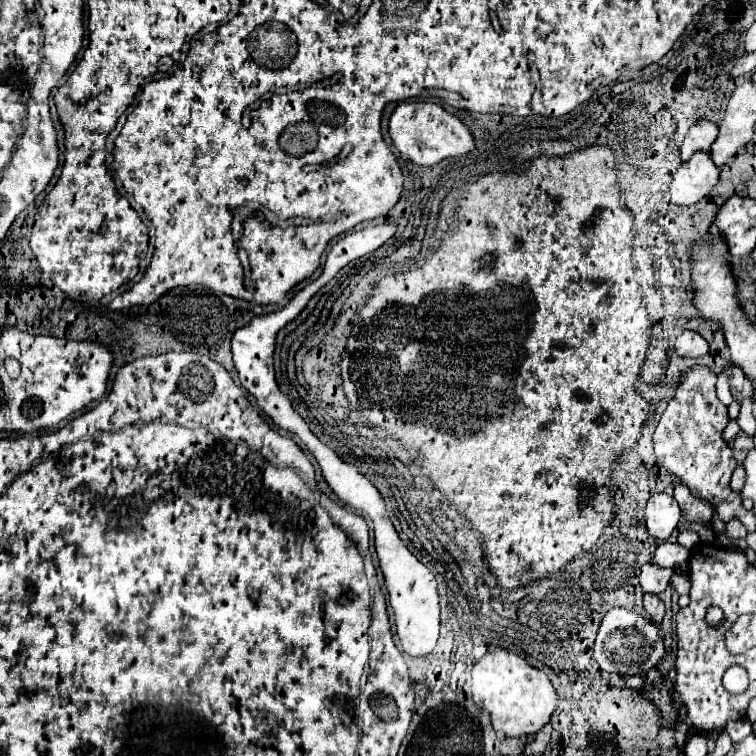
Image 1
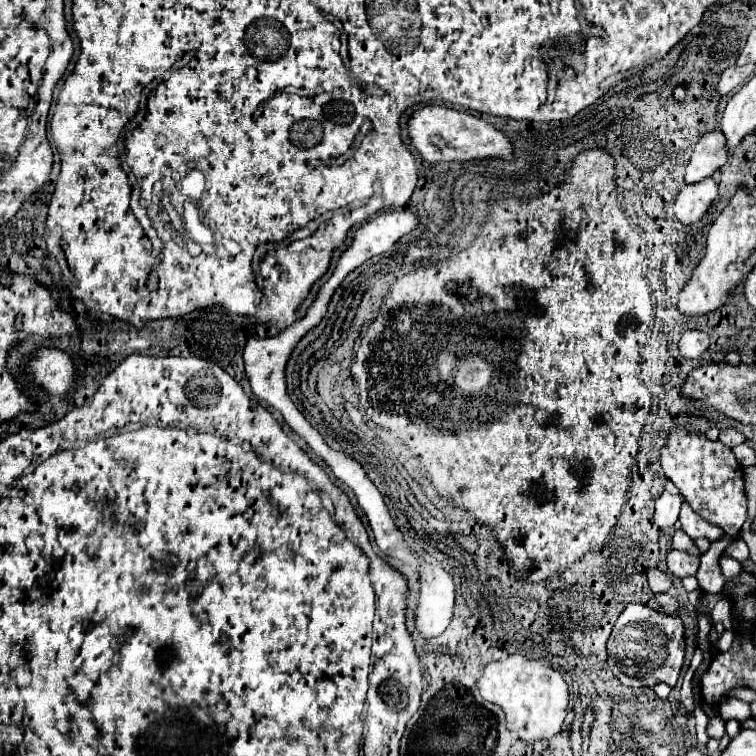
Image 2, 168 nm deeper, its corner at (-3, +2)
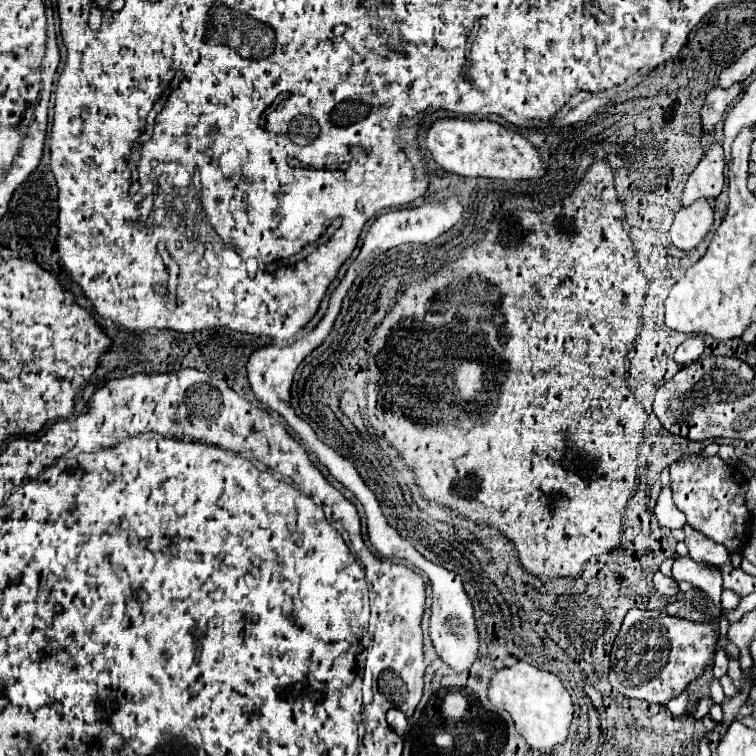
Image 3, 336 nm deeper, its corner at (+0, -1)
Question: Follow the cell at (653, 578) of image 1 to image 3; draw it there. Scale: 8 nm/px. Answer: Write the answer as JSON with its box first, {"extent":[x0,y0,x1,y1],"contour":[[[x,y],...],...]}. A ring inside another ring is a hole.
{"extent":[653,572,679,596],"contour":[[[661,572],[655,574],[653,584],[655,584],[655,588],[657,588],[661,594],[665,594],[665,596],[675,596],[675,594],[679,594],[679,584],[677,584],[671,576],[663,576]]]}

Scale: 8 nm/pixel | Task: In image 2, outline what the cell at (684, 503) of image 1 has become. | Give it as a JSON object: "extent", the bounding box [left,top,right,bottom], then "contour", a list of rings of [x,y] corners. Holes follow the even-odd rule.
{"extent":[680,501,724,541],"contour":[[[684,501],[682,503],[682,511],[680,511],[680,523],[682,523],[682,529],[686,531],[686,535],[690,535],[692,539],[698,539],[698,537],[706,537],[710,541],[716,541],[724,535],[724,531],[718,527],[718,525],[712,525],[708,521],[704,521],[698,513],[692,511],[692,507]]]}

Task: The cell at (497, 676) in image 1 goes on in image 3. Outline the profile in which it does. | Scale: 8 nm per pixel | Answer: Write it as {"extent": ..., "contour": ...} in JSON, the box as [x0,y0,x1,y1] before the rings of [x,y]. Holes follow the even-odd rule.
{"extent":[489,662,573,752],"contour":[[[517,662],[511,668],[497,670],[489,684],[489,700],[511,714],[517,732],[527,740],[531,748],[549,752],[553,746],[565,742],[573,720],[573,702],[561,680],[551,672],[527,662]]]}

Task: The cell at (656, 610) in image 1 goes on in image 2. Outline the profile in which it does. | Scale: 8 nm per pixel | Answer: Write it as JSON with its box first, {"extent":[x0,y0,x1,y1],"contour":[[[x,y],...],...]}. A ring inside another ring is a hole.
{"extent":[656,593,678,615],"contour":[[[660,593],[660,595],[656,595],[656,601],[658,601],[662,613],[676,615],[676,611],[678,611],[678,601],[676,601],[670,593]]]}

